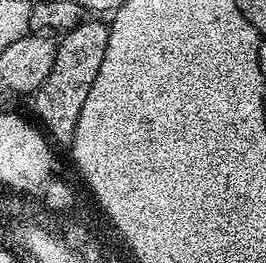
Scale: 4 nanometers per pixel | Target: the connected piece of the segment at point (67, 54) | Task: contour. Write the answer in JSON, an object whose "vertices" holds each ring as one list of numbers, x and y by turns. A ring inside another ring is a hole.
{"vertices":[[83,20,65,31,54,47,52,70,48,76,44,76,44,84,40,84,40,88,32,95,34,114,46,125,45,133,55,143,58,141,66,148,74,145,80,108,84,108,84,100,88,100,88,92,92,92,92,80,96,80,96,72,100,72,100,60,104,60,104,48,108,46,109,35,110,28,105,21]]}

